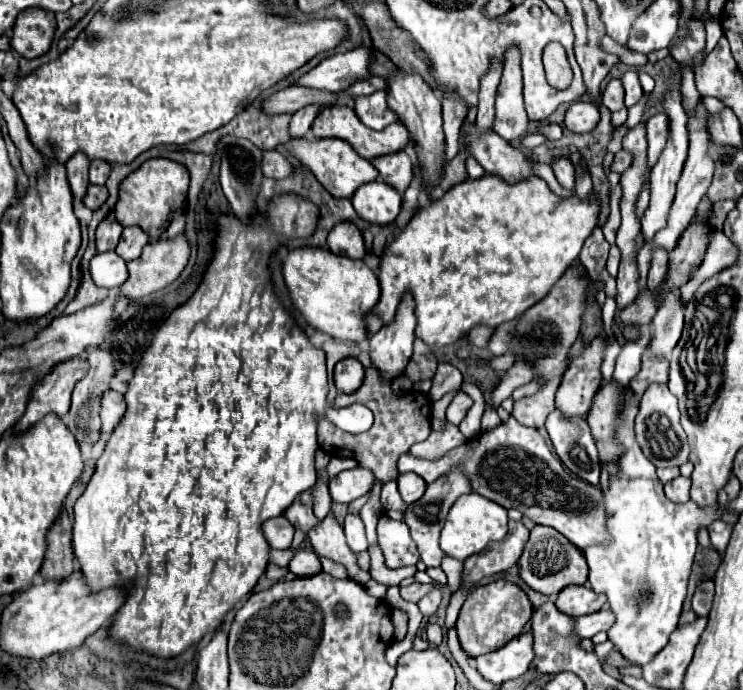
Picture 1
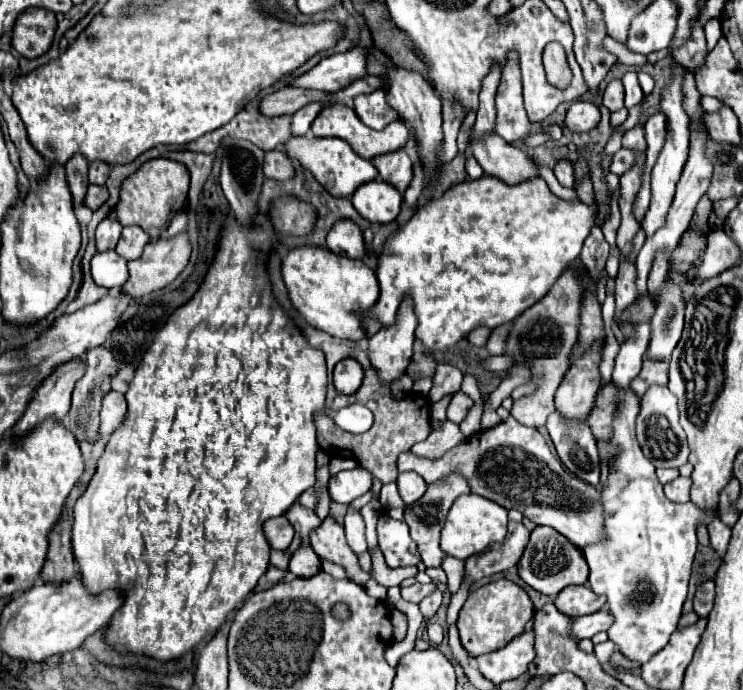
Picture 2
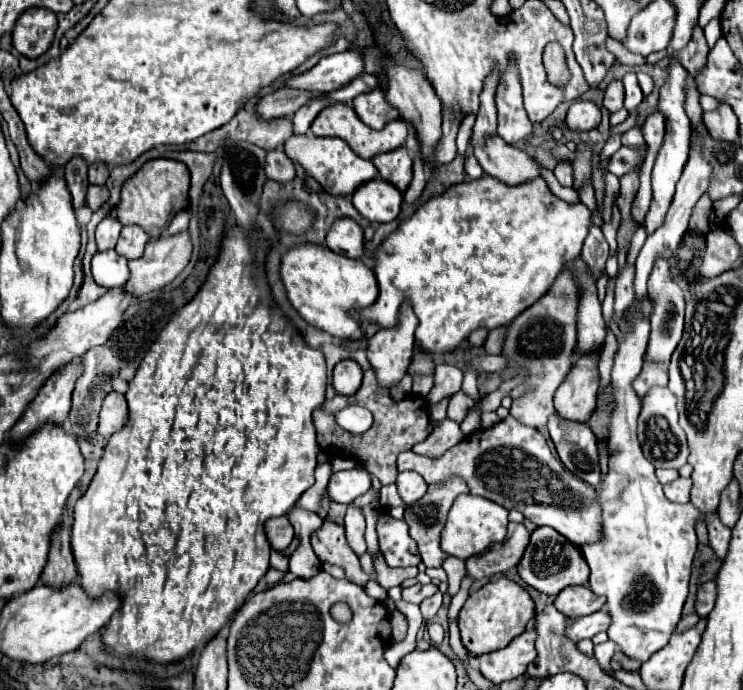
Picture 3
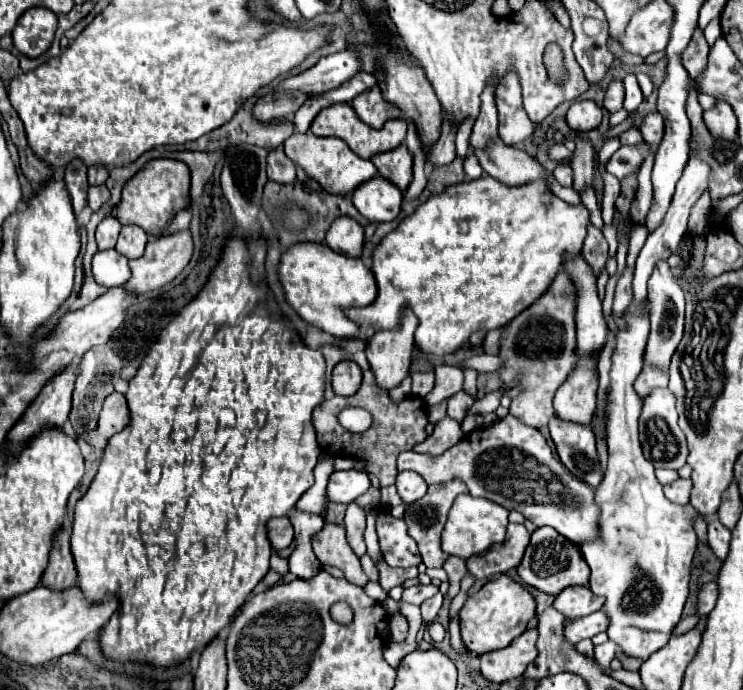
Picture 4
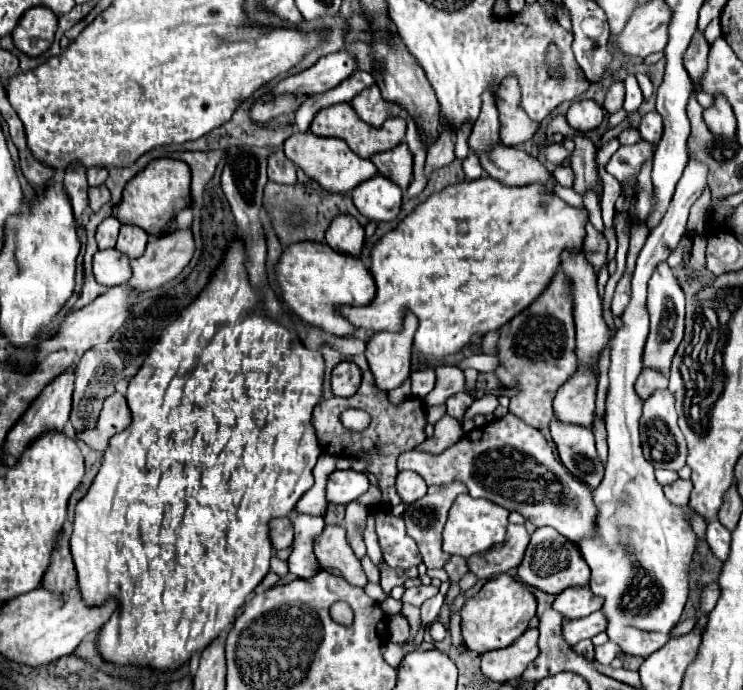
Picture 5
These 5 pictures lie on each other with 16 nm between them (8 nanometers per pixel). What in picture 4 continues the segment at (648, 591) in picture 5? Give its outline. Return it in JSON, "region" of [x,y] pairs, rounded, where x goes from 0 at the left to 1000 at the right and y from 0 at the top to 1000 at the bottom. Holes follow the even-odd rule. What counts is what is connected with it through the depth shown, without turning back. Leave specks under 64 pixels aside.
{"region":[[[929,220],[929,232],[921,243],[918,258],[910,267],[910,281],[904,287],[904,296],[896,307],[894,322],[869,345],[867,359],[861,362],[861,371],[856,377],[856,394],[853,394],[853,435],[845,443],[840,455],[843,478],[834,478],[829,487],[829,507],[824,516],[824,536],[821,536],[821,574],[818,574],[818,678],[810,701],[802,707],[802,730],[810,739],[808,748],[808,780],[799,786],[786,786],[781,791],[783,806],[789,809],[797,832],[794,832],[794,855],[799,861],[808,861],[816,867],[813,887],[821,893],[818,907],[818,925],[834,936],[834,942],[843,951],[872,957],[883,942],[888,942],[894,933],[899,933],[904,913],[910,910],[918,881],[926,864],[926,841],[929,841],[929,817],[937,800],[937,771],[934,771],[934,754],[942,748],[937,736],[929,730],[907,730],[899,728],[899,722],[891,713],[891,701],[880,690],[880,675],[867,664],[861,641],[859,641],[859,606],[864,597],[864,580],[853,568],[851,557],[859,548],[864,530],[867,530],[867,499],[872,493],[875,481],[875,464],[867,452],[867,435],[869,435],[869,409],[883,386],[886,377],[899,374],[904,365],[910,365],[915,348],[923,339],[926,313],[937,290],[948,281],[953,272],[953,255],[956,241],[939,229],[939,220]]]}

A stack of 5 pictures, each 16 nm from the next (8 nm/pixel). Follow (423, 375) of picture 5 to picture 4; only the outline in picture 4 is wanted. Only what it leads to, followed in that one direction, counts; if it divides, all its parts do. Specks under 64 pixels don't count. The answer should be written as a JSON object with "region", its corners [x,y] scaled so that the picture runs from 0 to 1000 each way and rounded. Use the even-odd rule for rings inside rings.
{"region":[[[584,539],[573,542],[555,542],[555,571],[571,577],[584,559]]]}

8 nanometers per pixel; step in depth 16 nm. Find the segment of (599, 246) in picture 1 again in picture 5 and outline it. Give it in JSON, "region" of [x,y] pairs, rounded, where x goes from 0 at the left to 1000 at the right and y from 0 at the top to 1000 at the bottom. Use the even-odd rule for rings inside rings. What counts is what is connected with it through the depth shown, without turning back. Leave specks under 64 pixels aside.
{"region":[[[797,325],[789,328],[789,336],[791,336],[791,339],[789,339],[789,348],[786,348],[786,359],[783,359],[783,365],[786,365],[789,377],[797,383],[799,394],[805,397],[808,388],[816,383],[818,351],[816,351],[816,345],[810,342],[810,336],[805,336]]]}

